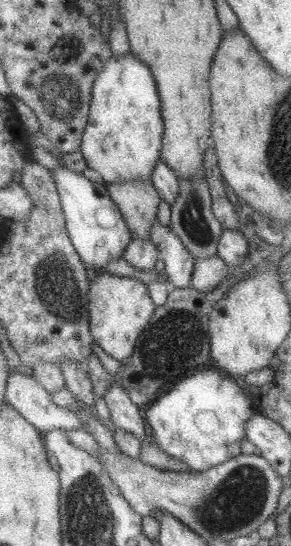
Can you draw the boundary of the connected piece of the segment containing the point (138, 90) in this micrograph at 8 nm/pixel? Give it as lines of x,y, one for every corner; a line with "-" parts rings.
134,54
111,57
104,62
102,70
96,75
91,88
91,99
88,107
88,119
80,137
82,158
88,168
98,172
104,187
122,180
146,180
160,157
163,123
160,115
160,100
156,83
148,66

